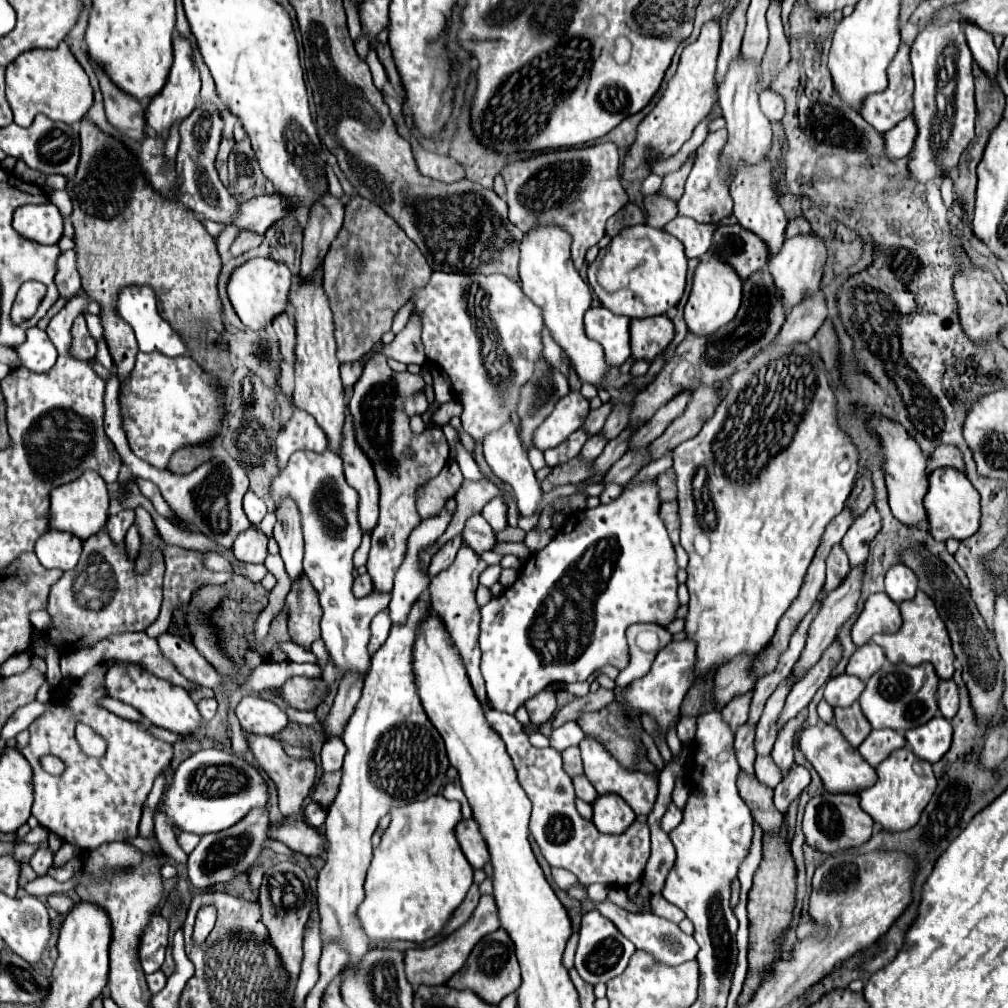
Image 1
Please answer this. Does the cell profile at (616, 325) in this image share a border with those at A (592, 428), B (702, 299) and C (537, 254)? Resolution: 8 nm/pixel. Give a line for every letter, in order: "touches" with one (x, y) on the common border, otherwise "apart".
A: apart
B: apart
C: touches (594, 340)

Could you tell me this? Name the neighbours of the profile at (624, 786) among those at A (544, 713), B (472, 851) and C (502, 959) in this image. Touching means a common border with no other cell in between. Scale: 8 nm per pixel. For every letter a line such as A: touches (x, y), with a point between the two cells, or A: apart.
A: apart
B: apart
C: apart

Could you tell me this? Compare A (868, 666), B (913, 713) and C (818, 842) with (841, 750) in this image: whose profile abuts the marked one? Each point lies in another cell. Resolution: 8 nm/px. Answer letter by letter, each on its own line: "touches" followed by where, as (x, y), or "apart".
A: apart
B: apart
C: touches (841, 792)

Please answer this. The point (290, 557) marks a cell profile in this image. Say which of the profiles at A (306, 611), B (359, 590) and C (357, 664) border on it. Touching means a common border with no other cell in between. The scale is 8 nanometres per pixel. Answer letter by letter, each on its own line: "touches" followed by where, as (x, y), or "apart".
A: touches (297, 580)
B: apart
C: touches (301, 531)

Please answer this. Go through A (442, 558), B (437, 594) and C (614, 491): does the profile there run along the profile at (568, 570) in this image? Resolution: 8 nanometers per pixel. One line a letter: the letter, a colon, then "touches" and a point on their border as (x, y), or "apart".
A: apart
B: touches (481, 655)
C: touches (614, 499)

